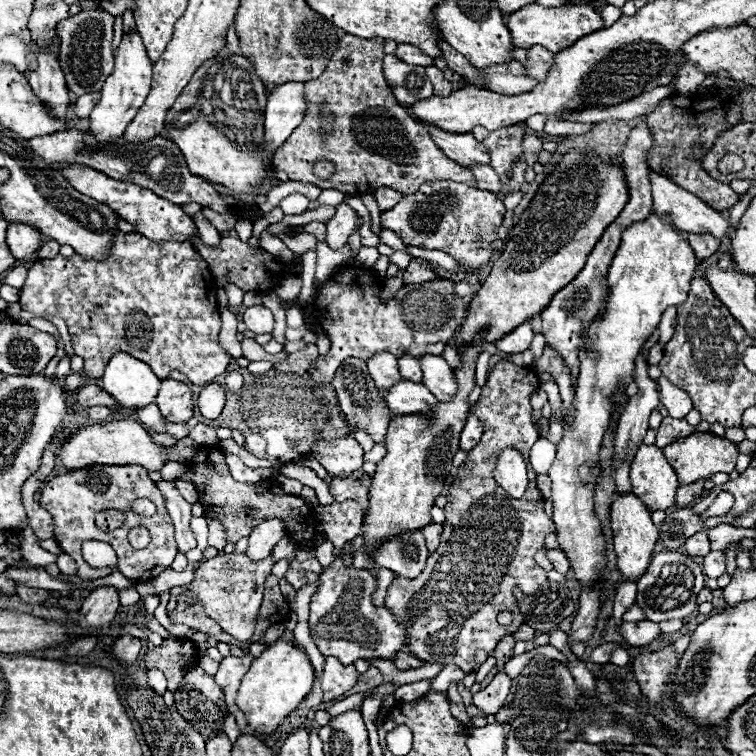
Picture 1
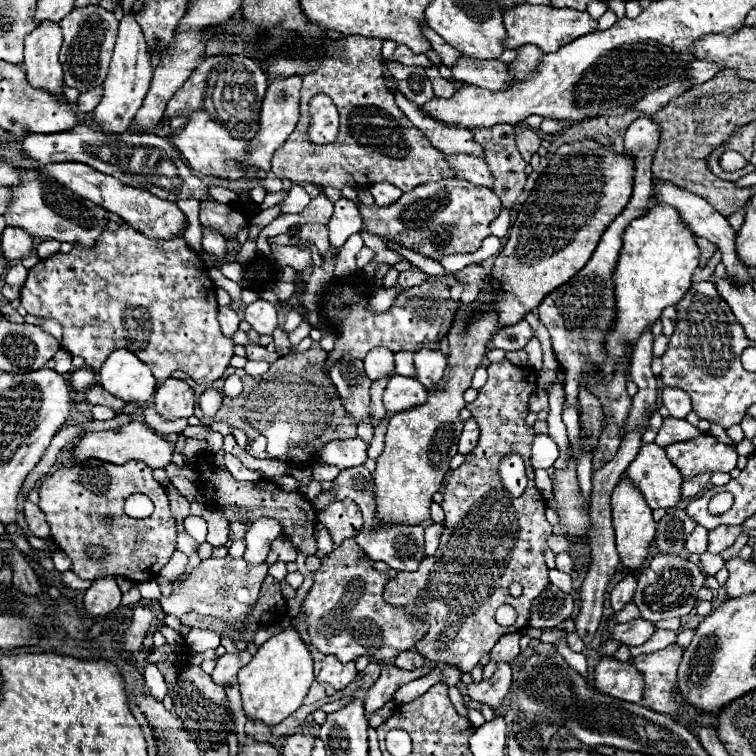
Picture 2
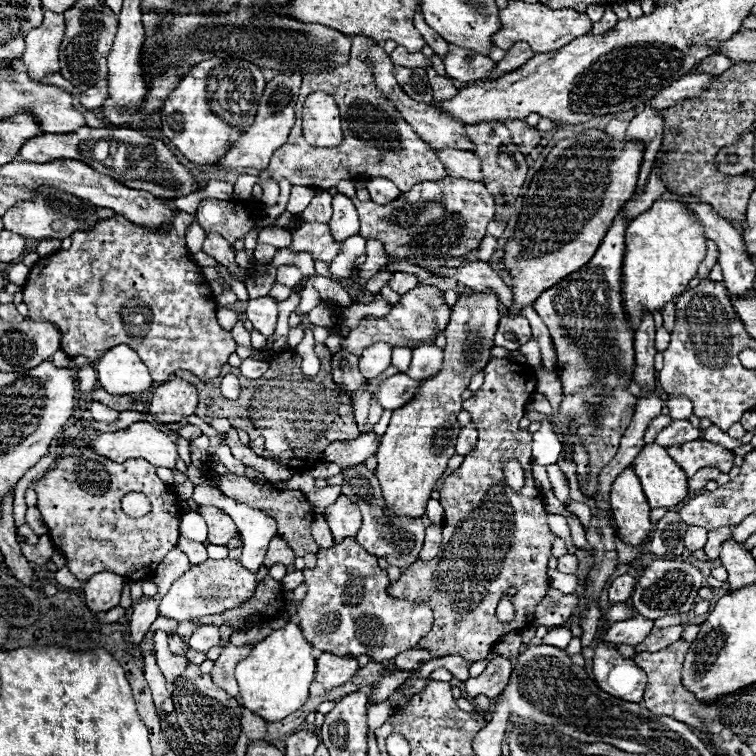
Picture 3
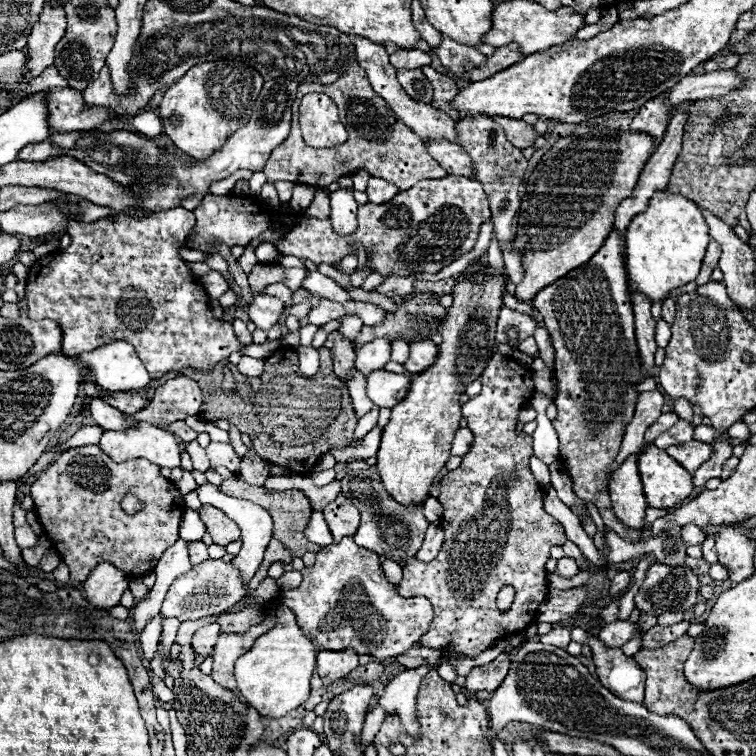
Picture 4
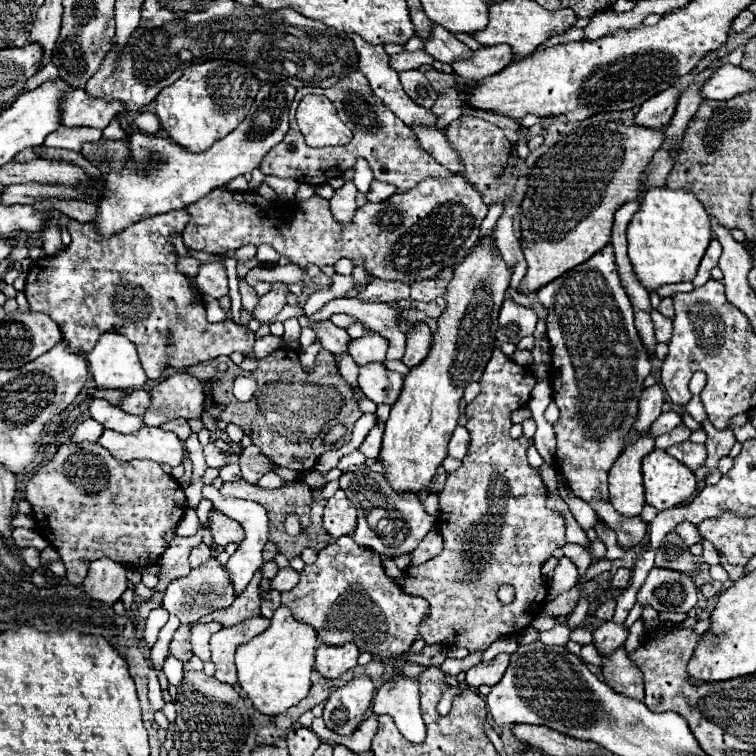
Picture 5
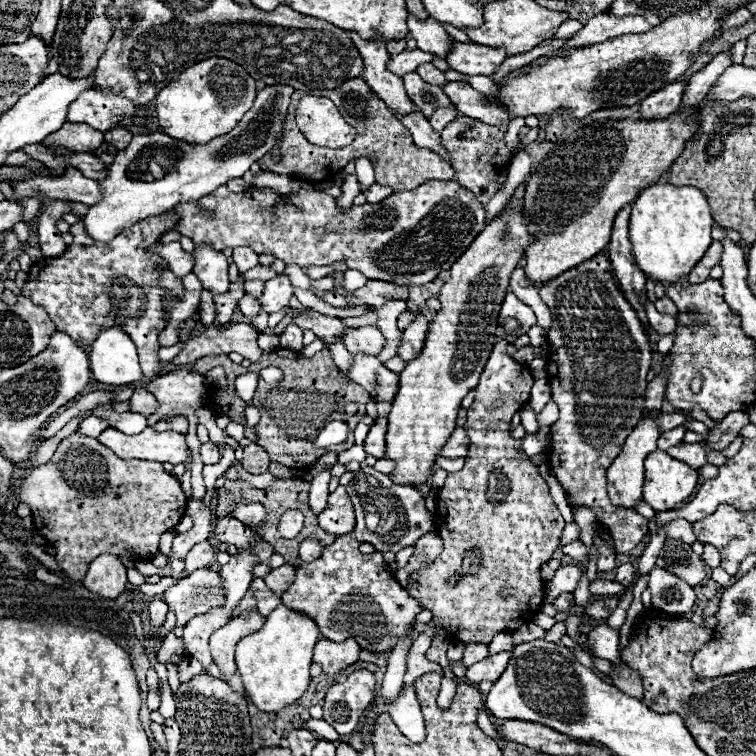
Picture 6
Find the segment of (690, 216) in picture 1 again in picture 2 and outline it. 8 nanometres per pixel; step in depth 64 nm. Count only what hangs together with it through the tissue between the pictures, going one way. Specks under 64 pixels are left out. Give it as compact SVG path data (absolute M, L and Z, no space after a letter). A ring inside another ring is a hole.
M654 178L654 198L662 206L674 206L678 210L678 214L682 214L682 222L686 222L686 226L690 226L690 230L694 230L696 236L702 236L702 238L708 238L710 242L716 242L716 246L722 250L722 262L726 264L726 272L732 280L736 280L736 282L752 280L752 270L746 268L736 256L736 244L734 244L736 232L732 230L728 220L722 214L718 214L704 198L700 198L692 192L686 192L666 180L658 180L658 178Z

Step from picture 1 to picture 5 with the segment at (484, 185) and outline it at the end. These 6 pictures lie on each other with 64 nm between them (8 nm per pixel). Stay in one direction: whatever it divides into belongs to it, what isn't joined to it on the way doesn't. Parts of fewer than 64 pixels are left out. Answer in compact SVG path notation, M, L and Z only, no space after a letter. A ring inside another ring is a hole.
M412 126L412 130L418 136L418 144L426 152L430 152L436 162L442 162L442 166L446 166L454 174L462 174L462 170L464 170L462 158L458 156L454 146L446 140L446 136L442 132L426 128L426 126Z

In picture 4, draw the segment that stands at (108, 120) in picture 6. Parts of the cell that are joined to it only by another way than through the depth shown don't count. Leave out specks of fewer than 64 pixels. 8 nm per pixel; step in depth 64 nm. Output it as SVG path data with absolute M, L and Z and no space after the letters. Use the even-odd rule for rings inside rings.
M50 88L50 94L46 94L46 110L50 114L50 130L52 132L94 130L96 124L110 120L110 108L86 106L82 100L82 92L74 90L74 88Z

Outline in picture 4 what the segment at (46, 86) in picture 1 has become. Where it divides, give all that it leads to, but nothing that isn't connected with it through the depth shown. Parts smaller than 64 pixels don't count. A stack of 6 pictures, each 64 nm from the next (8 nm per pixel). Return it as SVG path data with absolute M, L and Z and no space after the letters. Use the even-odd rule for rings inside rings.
M46 4L40 20L34 24L28 36L28 46L26 46L28 54L26 66L32 78L40 76L46 68L54 66L54 48L60 42L64 30L66 30L64 8Z

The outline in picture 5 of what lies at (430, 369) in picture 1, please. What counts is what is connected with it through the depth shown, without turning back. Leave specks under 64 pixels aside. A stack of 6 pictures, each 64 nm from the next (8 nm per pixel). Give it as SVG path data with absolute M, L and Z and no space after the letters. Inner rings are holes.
M420 322L416 328L412 328L408 334L406 334L406 354L402 358L402 362L412 368L412 366L418 366L418 362L422 362L422 358L426 358L428 350L430 350L430 342L432 342L432 334L430 334L430 328Z

